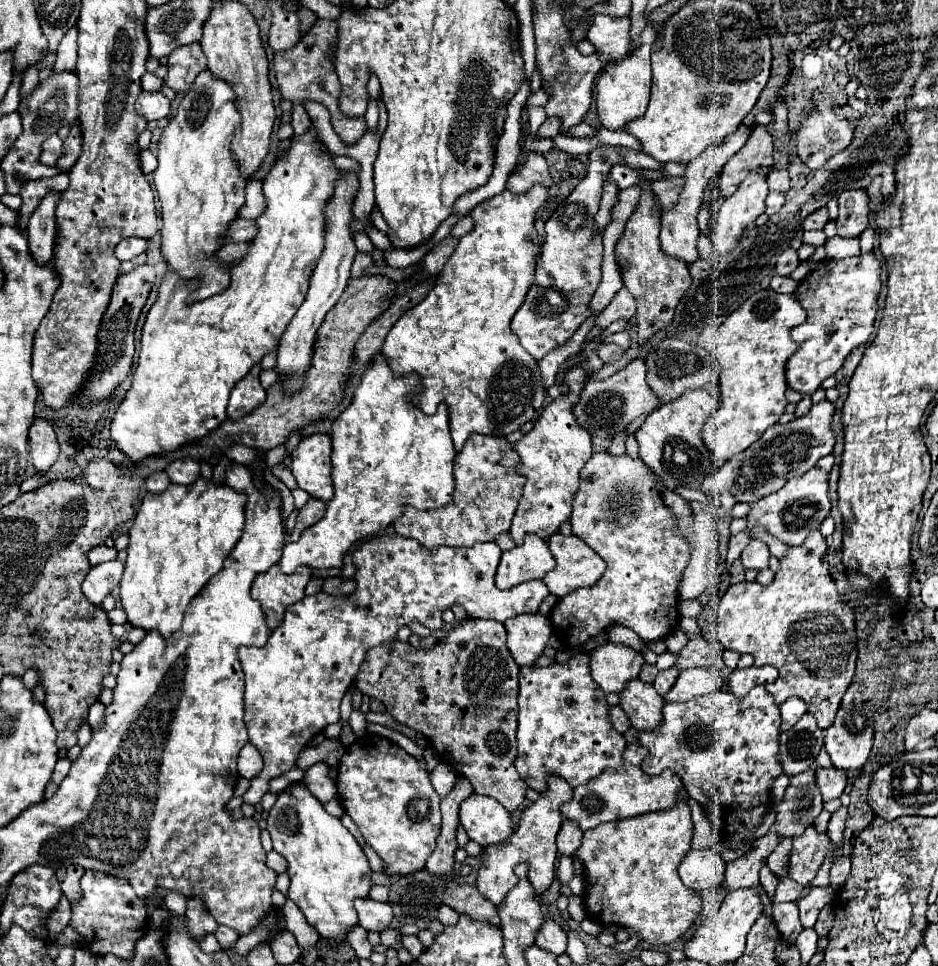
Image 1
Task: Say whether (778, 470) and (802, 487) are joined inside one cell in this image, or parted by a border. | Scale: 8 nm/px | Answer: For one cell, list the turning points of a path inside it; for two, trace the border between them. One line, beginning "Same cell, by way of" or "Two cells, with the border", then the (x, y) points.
Two cells, with the border (749, 505), (773, 494), (782, 486), (785, 486), (787, 481), (802, 477), (808, 470), (816, 467)

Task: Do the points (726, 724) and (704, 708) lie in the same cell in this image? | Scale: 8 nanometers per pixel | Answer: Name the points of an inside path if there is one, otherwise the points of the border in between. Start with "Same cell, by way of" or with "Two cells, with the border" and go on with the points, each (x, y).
Same cell, by way of (715, 712)

